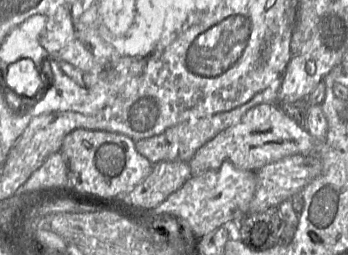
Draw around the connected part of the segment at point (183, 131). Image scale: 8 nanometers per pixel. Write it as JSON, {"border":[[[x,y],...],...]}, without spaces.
{"border":[[[280,81],[273,82],[265,90],[257,93],[249,102],[230,111],[182,122],[168,128],[159,135],[138,139],[135,141],[135,147],[137,151],[152,164],[175,160],[189,162],[199,148],[215,137],[218,133],[237,124],[250,108],[261,103],[275,103],[278,96],[279,86]]]}

